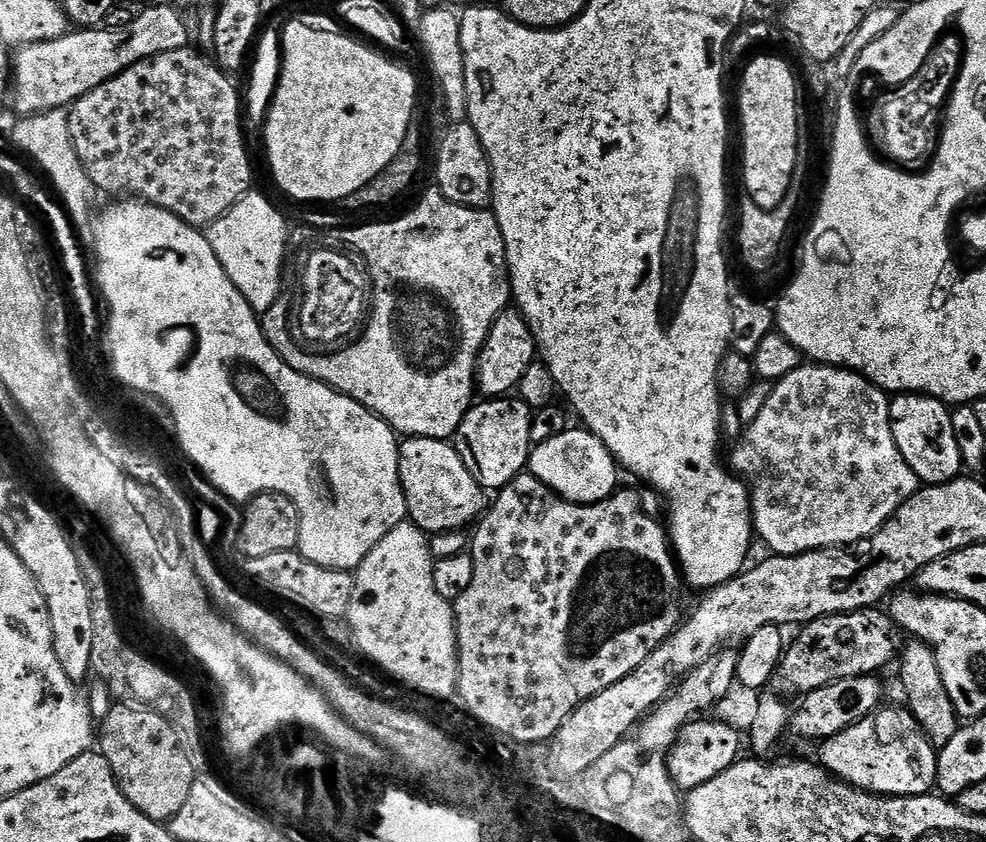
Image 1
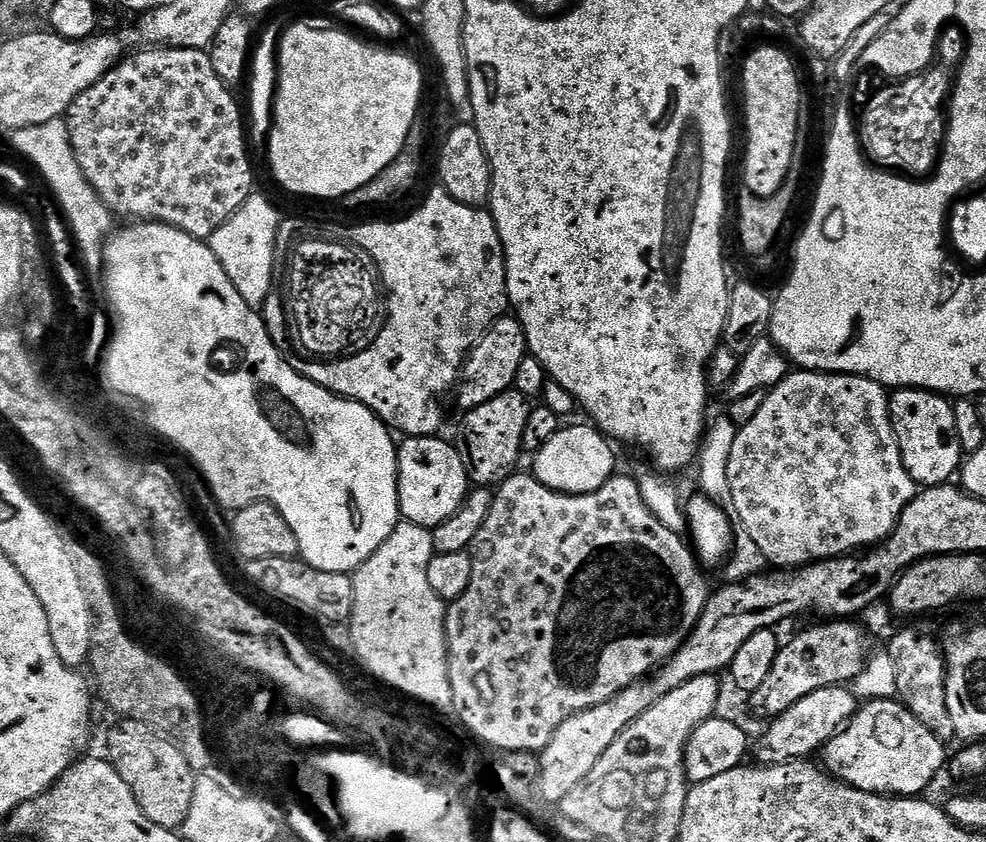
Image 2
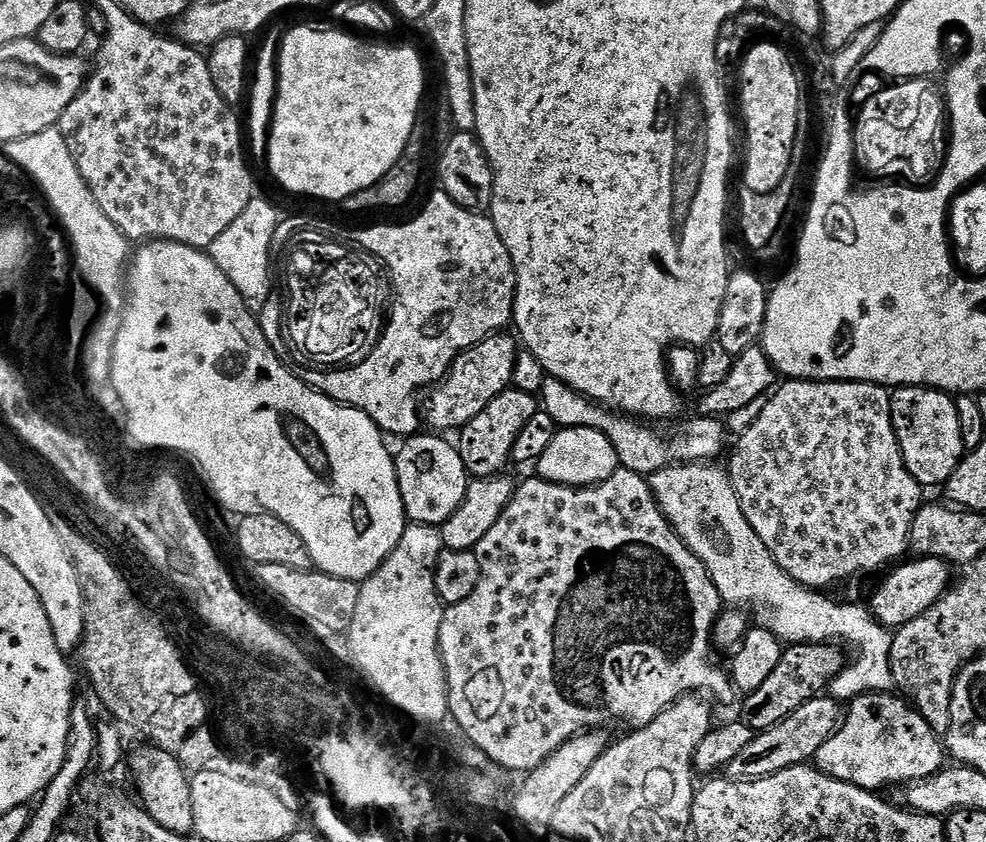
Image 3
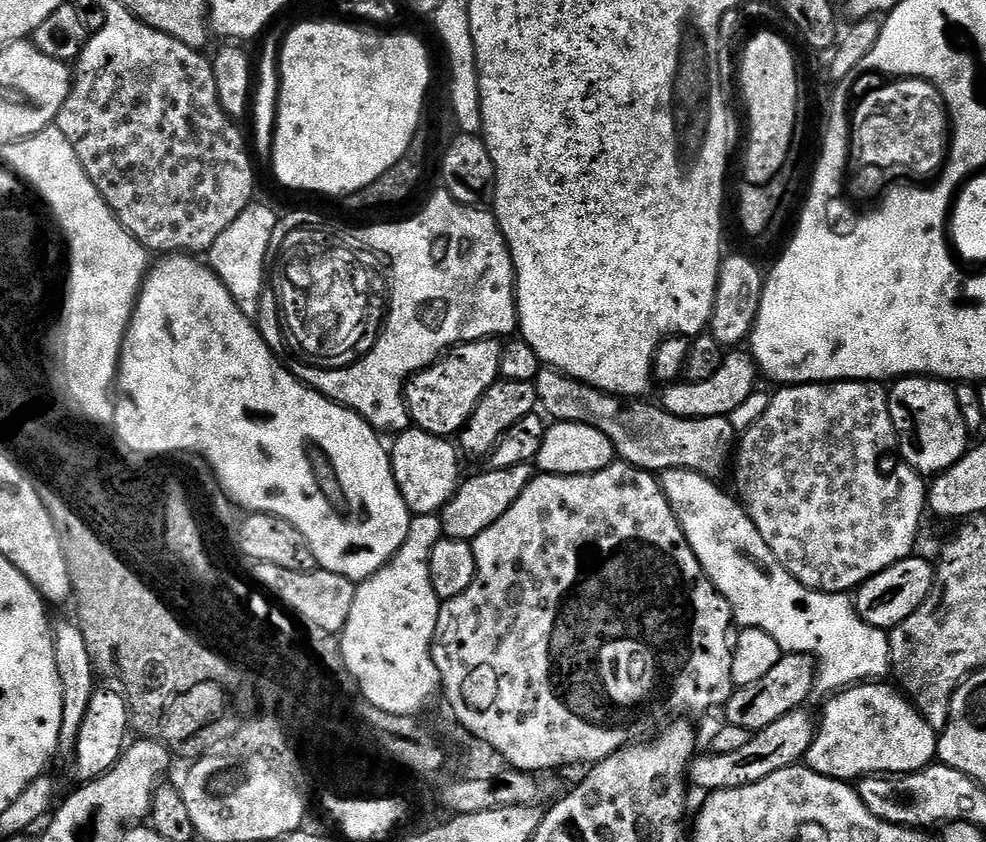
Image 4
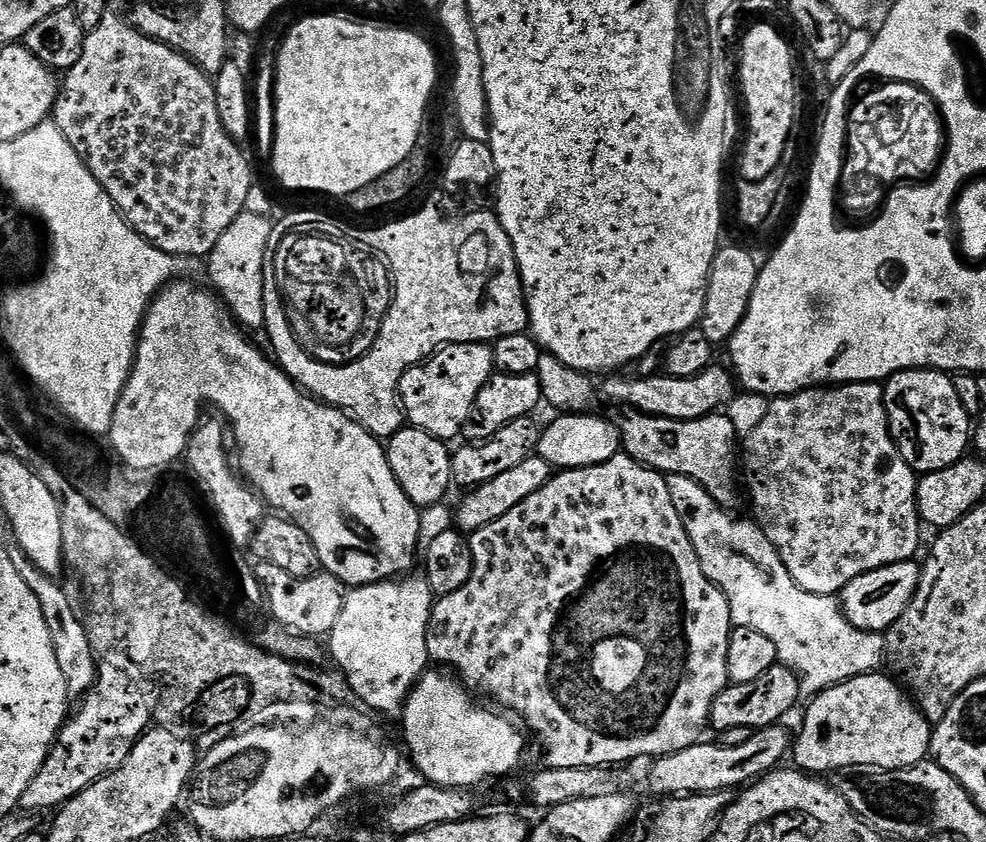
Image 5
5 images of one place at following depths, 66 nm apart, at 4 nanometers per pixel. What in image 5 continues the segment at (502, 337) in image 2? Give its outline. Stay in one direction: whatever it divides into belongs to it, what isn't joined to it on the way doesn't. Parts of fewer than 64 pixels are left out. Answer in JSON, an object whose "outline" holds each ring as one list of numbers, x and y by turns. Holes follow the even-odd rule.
{"outline":[[446,344,438,352,432,353,423,364,416,364,406,374,402,374,402,382,398,389,398,403,404,410,404,419,411,427,422,430,434,438,445,442,461,431,467,429,468,421,472,419,472,411,478,402,478,394,482,394,482,386,496,372,492,344]]}

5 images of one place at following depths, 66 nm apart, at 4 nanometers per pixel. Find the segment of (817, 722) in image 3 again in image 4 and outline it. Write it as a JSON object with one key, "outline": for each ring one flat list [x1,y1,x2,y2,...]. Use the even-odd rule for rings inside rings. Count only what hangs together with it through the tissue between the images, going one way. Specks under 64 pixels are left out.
{"outline":[[797,710,778,718,778,722,770,722,770,726,766,726,762,731,751,733,746,746,730,750,730,754,709,751,708,756,697,755,688,766,691,787,701,788,701,793,707,794,738,786,750,786,774,774,774,770,786,770,799,765,807,757,816,737,817,727,817,721,808,710]]}

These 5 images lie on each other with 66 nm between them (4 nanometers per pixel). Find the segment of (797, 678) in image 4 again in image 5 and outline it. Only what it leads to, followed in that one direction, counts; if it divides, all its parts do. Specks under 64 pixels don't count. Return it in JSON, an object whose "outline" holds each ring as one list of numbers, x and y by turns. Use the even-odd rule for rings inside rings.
{"outline":[[776,663,770,670,766,670,766,674,762,674,762,678,754,678,754,682,742,682,741,684,729,683,727,688,722,690,722,694,718,694,718,698,712,704,712,715,710,717,711,727,717,733,725,732,726,730,734,730,735,728,751,728,759,730,768,728,772,724,781,723,785,718,784,715,795,706,796,703,801,703,800,695,800,680,783,664]]}

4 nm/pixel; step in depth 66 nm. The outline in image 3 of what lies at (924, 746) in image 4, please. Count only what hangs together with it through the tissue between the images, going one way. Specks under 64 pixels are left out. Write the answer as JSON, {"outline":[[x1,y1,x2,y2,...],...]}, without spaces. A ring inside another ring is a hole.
{"outline":[[868,692,851,701,846,712,846,719,824,743,822,750,818,750,814,761,815,767,826,775,859,788,881,790,924,780,945,767,946,748,941,737,936,735,926,718,918,715,899,695]]}

